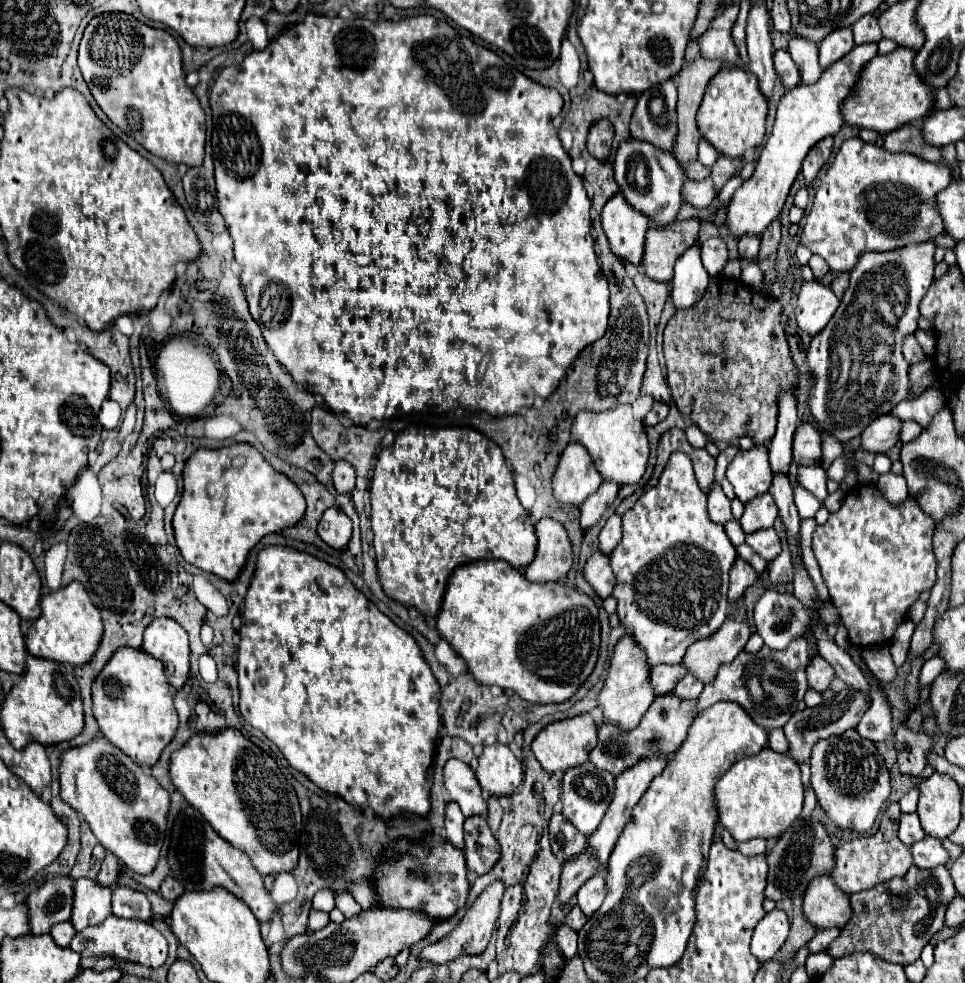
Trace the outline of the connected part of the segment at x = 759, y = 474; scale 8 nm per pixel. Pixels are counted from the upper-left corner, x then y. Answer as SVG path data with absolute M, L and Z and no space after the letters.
M753 446L751 450L739 450L727 468L727 480L733 484L737 498L747 504L759 494L765 494L771 486L771 468L765 446Z

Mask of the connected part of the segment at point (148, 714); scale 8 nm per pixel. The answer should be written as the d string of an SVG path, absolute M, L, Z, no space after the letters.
M135 648L117 650L93 682L93 712L103 736L139 766L155 766L179 728L163 662Z

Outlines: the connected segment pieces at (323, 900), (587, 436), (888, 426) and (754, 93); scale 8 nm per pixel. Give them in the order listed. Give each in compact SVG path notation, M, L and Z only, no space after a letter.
M319 890L319 892L315 894L315 898L313 898L313 908L323 910L323 912L329 914L329 912L335 908L335 898L333 898L333 894L331 894L329 890Z
M619 404L619 406L615 406L611 410L603 410L603 412L583 410L575 418L571 434L573 434L575 442L583 444L589 450L603 480L617 482L619 486L625 486L629 482L635 484L641 480L641 476L647 468L647 460L649 460L649 440L645 434L643 420L633 416L631 406Z
M885 414L885 416L879 416L877 420L873 420L863 430L861 444L867 452L885 454L899 442L899 432L901 432L901 420L893 414Z
M723 66L709 82L707 92L703 96L697 124L701 136L711 140L717 152L739 158L751 154L765 136L765 118L767 118L767 100L763 100L763 92L759 92L759 82L745 68Z

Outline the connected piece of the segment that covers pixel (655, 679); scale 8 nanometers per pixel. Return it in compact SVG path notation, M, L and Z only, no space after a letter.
M683 662L655 666L651 670L651 684L655 688L655 696L669 694L685 674L687 674L687 668L683 668Z

